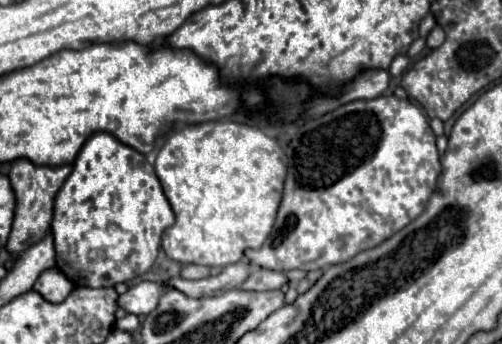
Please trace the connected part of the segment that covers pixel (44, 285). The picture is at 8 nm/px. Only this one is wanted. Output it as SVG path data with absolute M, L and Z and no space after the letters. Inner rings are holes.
M45 269L39 279L35 281L35 291L39 291L47 301L61 303L73 289L73 283L63 275L61 269Z

